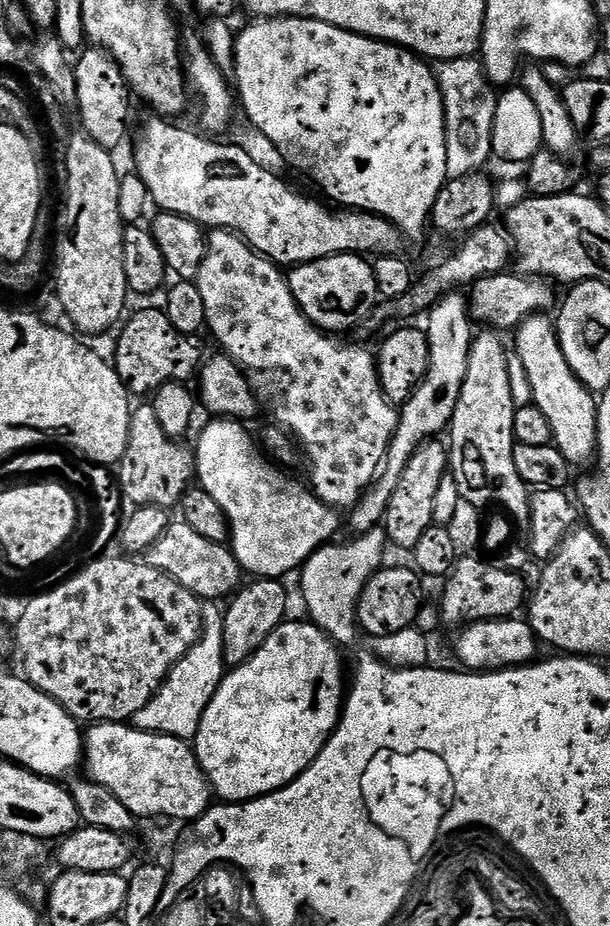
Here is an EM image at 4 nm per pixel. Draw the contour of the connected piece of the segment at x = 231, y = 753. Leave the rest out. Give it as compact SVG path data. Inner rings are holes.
M285 622L266 638L264 645L245 664L237 664L218 686L194 741L196 761L215 795L229 804L257 800L259 796L285 788L318 758L340 722L346 699L346 672L340 661L341 649L311 622Z

